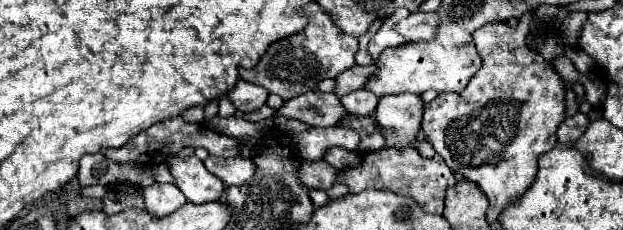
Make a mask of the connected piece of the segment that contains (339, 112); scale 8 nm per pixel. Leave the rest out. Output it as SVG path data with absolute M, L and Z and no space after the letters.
M306 92L298 98L288 100L274 116L286 116L306 122L308 126L336 126L340 124L348 112L340 106L336 94L322 94L322 92Z

